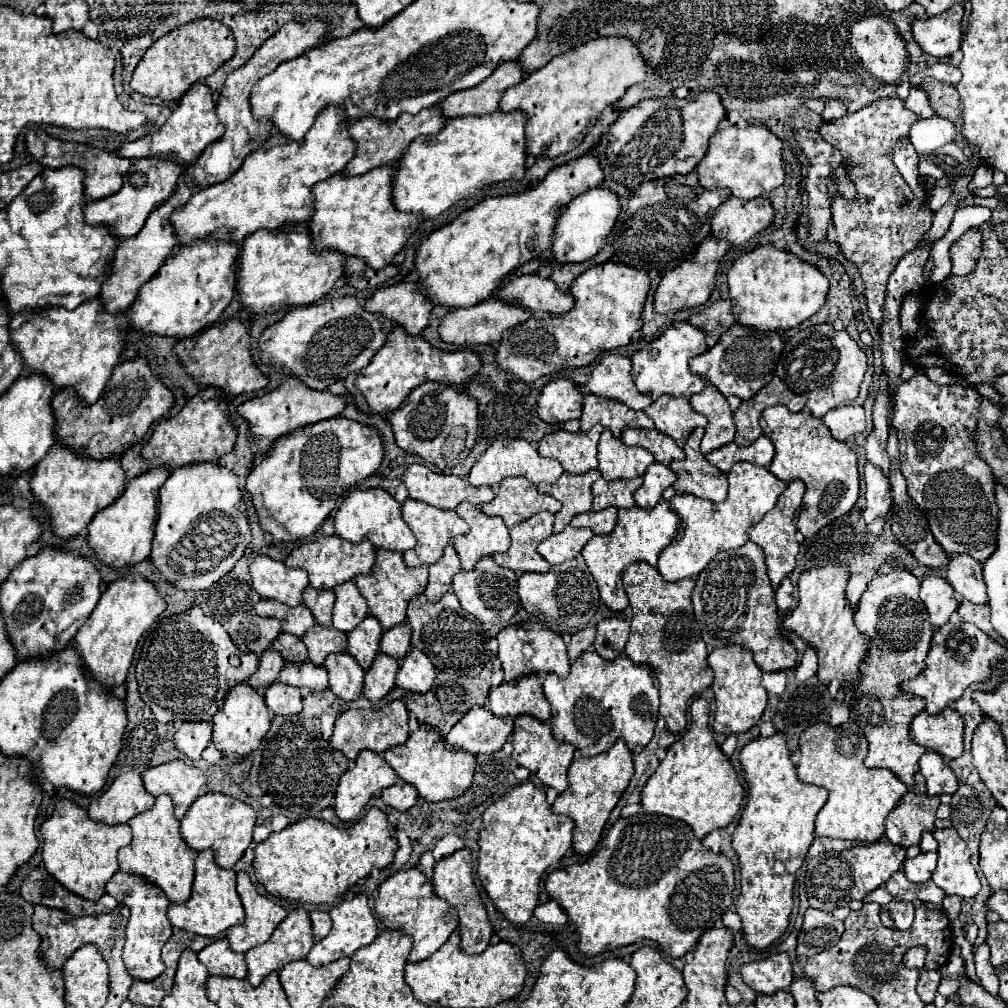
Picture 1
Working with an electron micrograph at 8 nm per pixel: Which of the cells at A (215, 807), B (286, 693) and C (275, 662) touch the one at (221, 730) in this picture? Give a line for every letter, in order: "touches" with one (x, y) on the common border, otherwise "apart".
A: apart
B: touches (266, 704)
C: touches (254, 688)

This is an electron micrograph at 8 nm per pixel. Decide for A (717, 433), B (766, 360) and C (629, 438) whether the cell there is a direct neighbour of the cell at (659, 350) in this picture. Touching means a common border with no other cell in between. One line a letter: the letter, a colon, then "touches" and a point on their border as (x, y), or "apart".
A: touches (697, 392)
B: touches (696, 373)
C: apart

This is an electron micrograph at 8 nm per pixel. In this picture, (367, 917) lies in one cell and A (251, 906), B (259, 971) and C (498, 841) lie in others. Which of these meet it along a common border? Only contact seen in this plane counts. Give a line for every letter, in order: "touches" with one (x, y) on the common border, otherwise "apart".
A: apart
B: touches (309, 950)
C: apart

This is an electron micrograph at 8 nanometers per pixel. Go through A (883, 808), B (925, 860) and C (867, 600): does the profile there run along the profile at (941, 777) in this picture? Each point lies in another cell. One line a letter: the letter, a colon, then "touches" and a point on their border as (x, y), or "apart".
A: apart
B: apart
C: touches (919, 760)

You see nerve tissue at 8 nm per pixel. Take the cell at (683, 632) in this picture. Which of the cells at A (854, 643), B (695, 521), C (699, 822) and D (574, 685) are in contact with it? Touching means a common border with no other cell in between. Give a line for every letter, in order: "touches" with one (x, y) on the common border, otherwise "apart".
A: apart
B: touches (669, 580)
C: touches (688, 714)
D: touches (654, 675)

